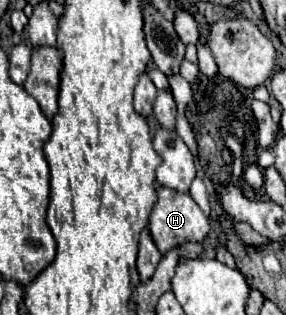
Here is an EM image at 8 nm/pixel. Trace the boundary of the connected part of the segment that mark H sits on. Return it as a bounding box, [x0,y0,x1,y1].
[150,188,210,254]

